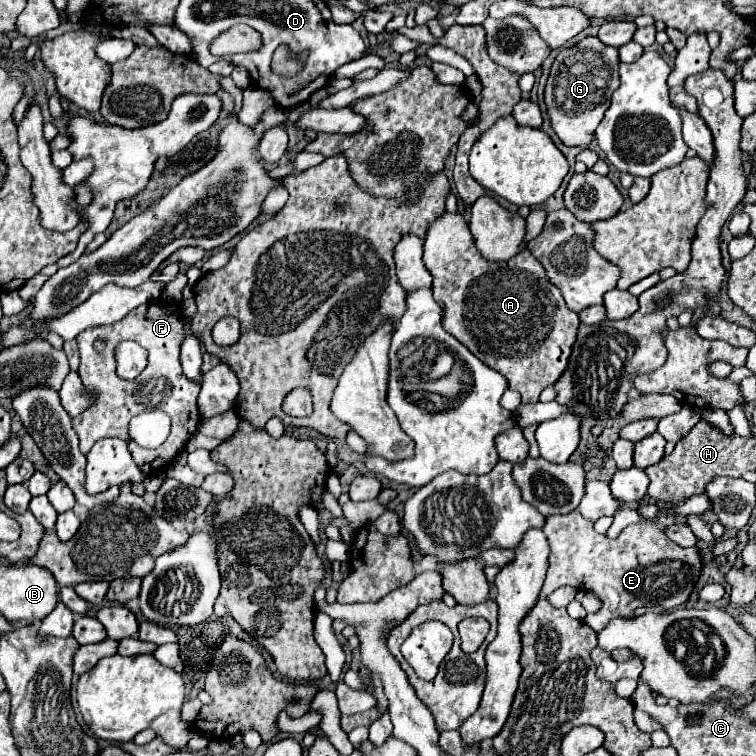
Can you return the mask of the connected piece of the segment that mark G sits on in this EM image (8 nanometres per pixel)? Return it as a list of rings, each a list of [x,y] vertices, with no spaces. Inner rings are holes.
[[[583,38],[573,48],[565,48],[557,54],[551,74],[545,86],[545,104],[551,118],[551,126],[565,146],[589,146],[595,136],[595,128],[603,120],[613,92],[619,88],[619,52],[605,46],[599,38]]]

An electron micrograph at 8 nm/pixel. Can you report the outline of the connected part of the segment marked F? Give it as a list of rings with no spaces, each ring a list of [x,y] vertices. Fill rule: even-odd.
[[[157,298],[153,302],[141,304],[137,310],[129,312],[117,324],[99,326],[97,330],[87,330],[85,334],[77,336],[79,352],[81,352],[81,366],[77,374],[85,382],[85,386],[89,386],[89,390],[97,390],[95,406],[85,410],[77,418],[73,418],[73,428],[81,440],[83,454],[87,454],[91,446],[105,436],[129,440],[129,432],[127,432],[129,418],[139,412],[151,410],[151,408],[165,410],[173,418],[173,424],[171,424],[169,438],[163,442],[163,446],[155,450],[145,450],[145,448],[139,448],[135,442],[129,442],[129,452],[133,454],[133,460],[141,466],[141,470],[147,476],[155,474],[161,468],[165,470],[165,466],[173,460],[173,456],[177,456],[185,448],[185,444],[197,432],[197,424],[201,420],[199,410],[197,410],[197,394],[201,388],[199,384],[193,386],[193,382],[185,378],[181,370],[181,362],[179,362],[181,342],[185,340],[187,330],[191,330],[189,322],[191,318],[181,312],[181,302],[167,302],[165,298]],[[95,340],[103,340],[105,348],[97,352],[93,346]],[[121,340],[133,340],[149,352],[147,368],[133,382],[121,380],[113,370],[115,368],[113,350]]]

